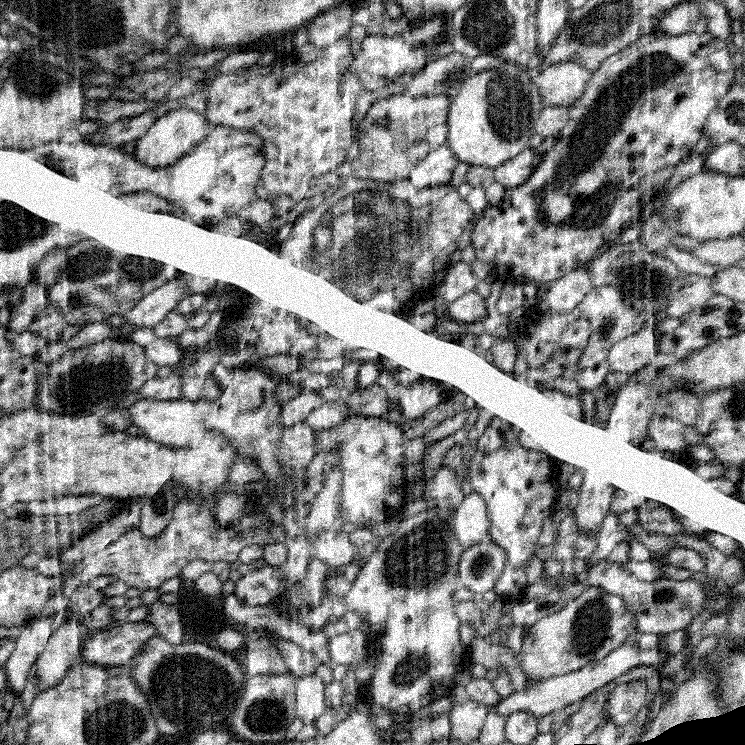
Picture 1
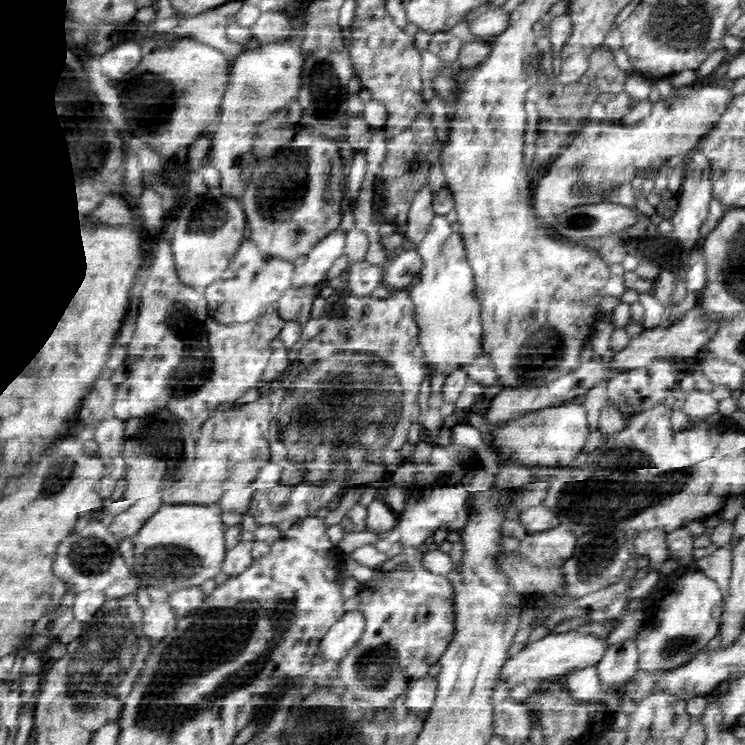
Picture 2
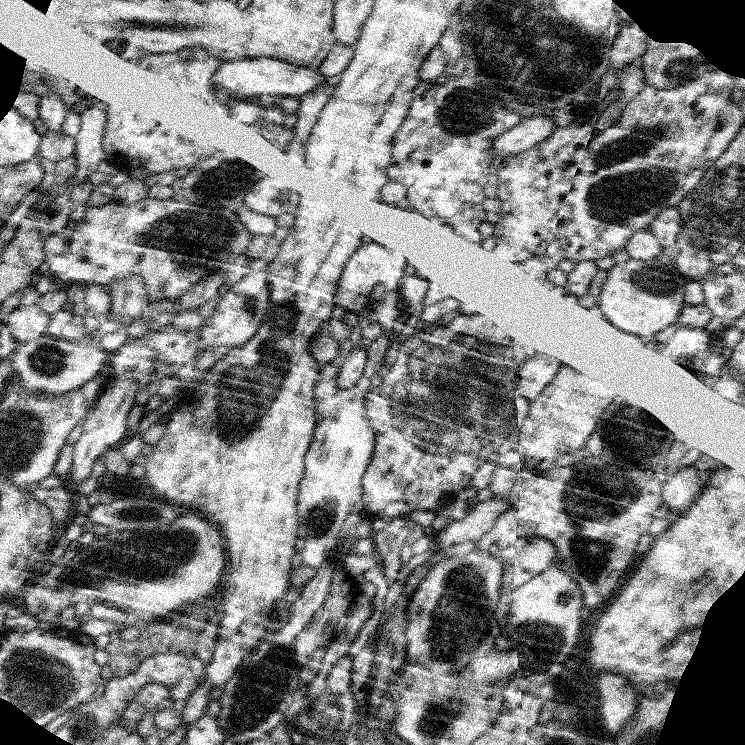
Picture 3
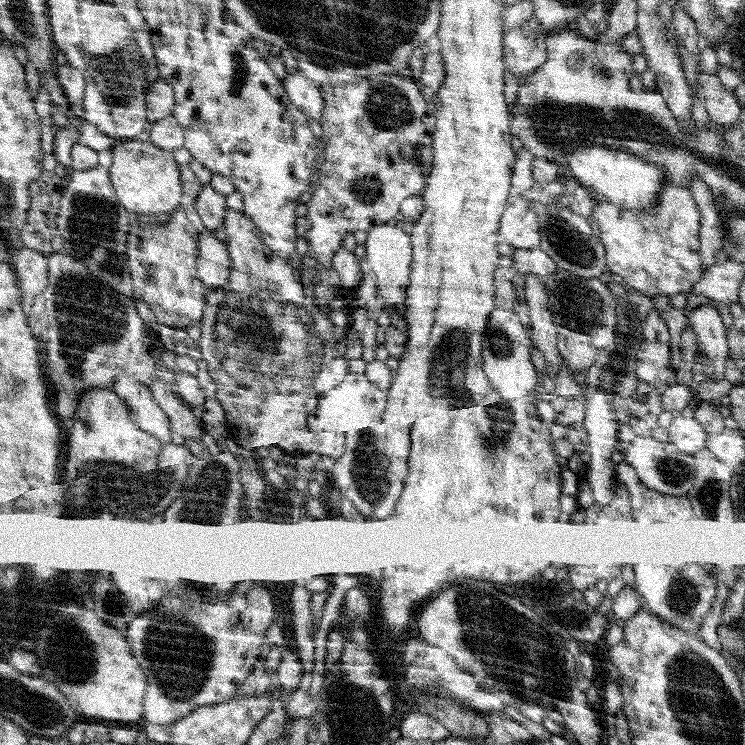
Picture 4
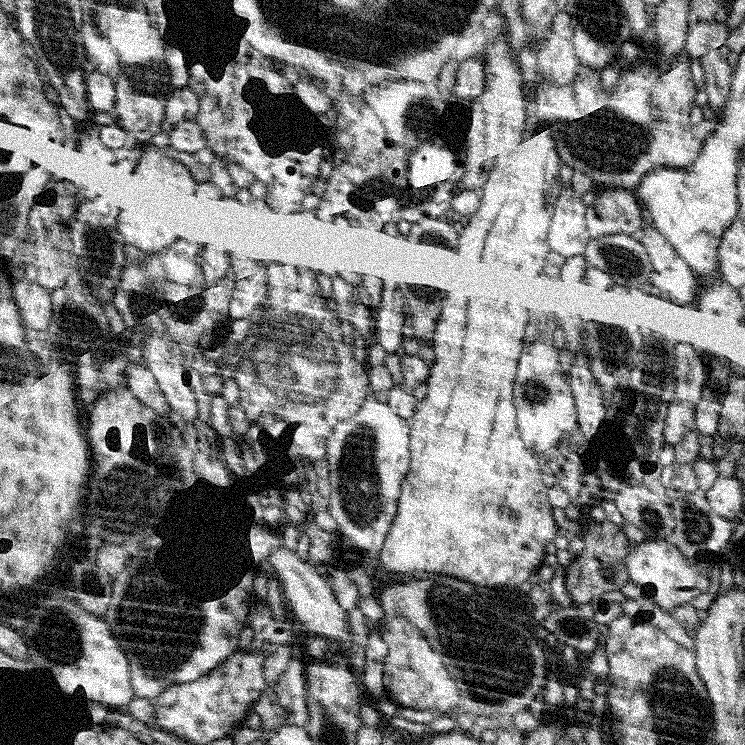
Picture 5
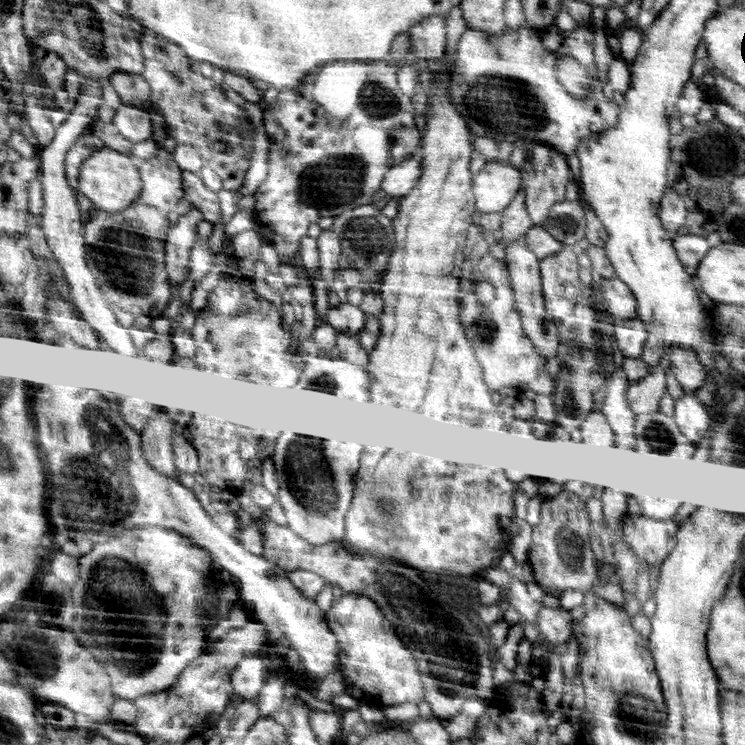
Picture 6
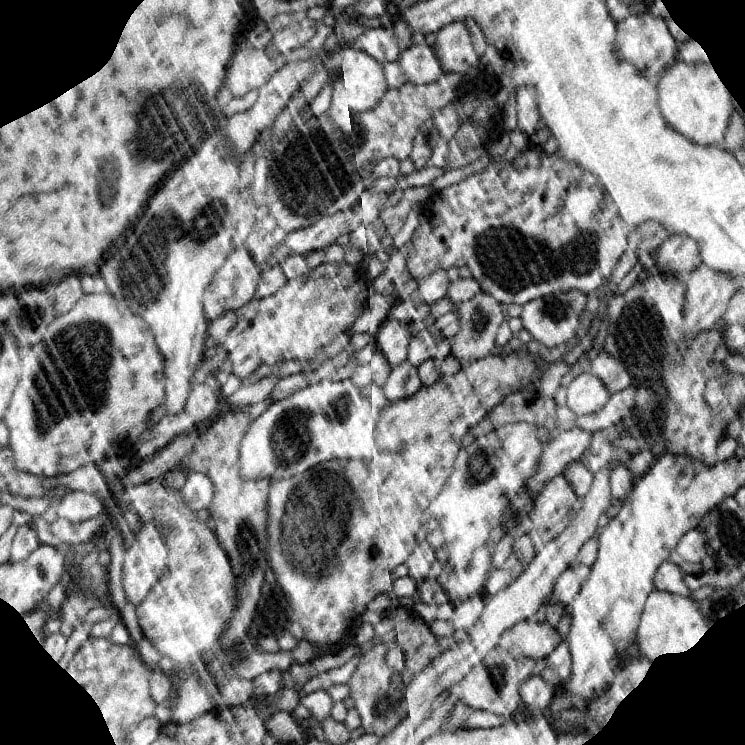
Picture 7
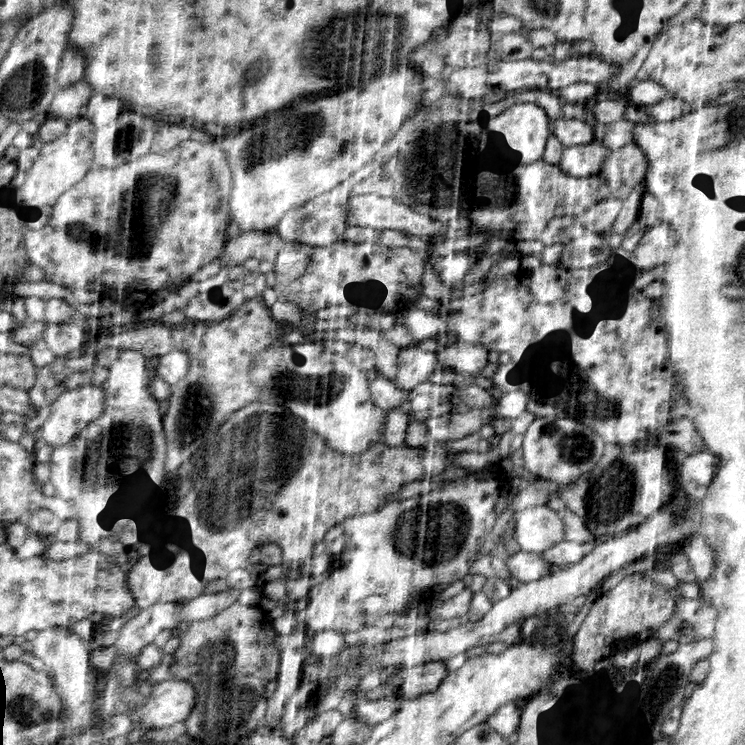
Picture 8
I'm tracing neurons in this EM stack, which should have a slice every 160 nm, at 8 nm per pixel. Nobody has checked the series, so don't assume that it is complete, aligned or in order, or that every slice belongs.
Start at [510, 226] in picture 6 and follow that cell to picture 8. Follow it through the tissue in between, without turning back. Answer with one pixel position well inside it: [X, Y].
[567, 552]

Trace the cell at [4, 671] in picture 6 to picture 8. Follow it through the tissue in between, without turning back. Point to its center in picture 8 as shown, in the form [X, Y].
[67, 102]

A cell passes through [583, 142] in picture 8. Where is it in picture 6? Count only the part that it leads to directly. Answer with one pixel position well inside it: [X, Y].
[88, 144]

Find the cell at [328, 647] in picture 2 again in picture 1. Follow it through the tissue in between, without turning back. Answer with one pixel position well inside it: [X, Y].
[562, 297]

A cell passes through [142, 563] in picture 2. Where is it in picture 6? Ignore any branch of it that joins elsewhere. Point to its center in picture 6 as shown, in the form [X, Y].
[111, 180]

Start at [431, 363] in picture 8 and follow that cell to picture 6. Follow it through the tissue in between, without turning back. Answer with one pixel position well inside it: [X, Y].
[348, 319]

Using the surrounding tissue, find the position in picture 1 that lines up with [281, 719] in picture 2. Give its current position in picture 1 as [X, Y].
[664, 209]

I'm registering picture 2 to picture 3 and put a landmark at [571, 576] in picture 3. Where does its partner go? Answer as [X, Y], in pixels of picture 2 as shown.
[185, 297]

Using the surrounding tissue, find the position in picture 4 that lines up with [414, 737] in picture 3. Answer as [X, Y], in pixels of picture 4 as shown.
[191, 696]

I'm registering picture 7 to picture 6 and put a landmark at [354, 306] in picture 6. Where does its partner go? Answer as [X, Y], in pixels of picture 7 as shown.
[412, 356]

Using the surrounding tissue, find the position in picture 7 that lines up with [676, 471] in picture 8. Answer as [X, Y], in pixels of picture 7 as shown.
[670, 265]

